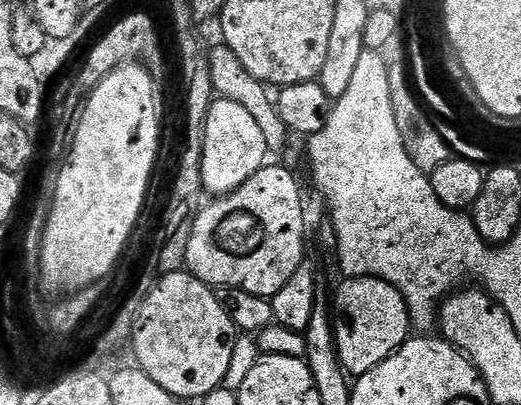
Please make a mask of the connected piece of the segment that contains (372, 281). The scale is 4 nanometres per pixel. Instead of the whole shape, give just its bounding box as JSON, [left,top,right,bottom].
[334,278,410,376]

